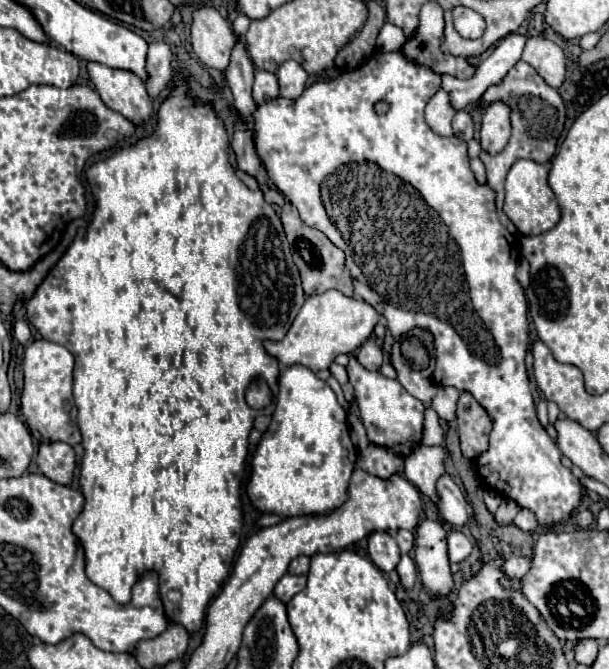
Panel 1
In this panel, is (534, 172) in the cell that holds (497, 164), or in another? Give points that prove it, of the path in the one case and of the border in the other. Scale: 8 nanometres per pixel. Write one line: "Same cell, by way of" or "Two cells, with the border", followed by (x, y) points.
Two cells, with the border (521, 236), (515, 224), (503, 211), (506, 176), (519, 159), (530, 159), (537, 163), (549, 165)

